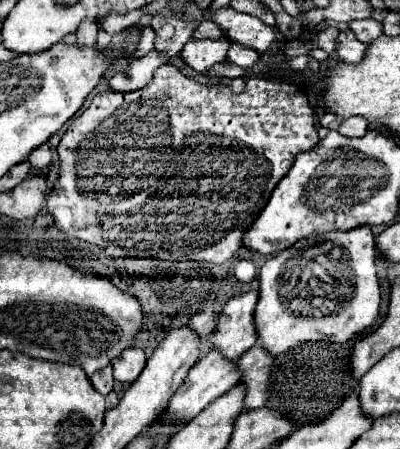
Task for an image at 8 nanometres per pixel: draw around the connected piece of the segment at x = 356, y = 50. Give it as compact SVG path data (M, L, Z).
M349 29L341 31L337 35L337 47L335 47L335 51L337 51L339 59L343 59L347 63L359 63L359 59L363 59L363 55L365 55L365 47L367 45L357 41L355 35Z

